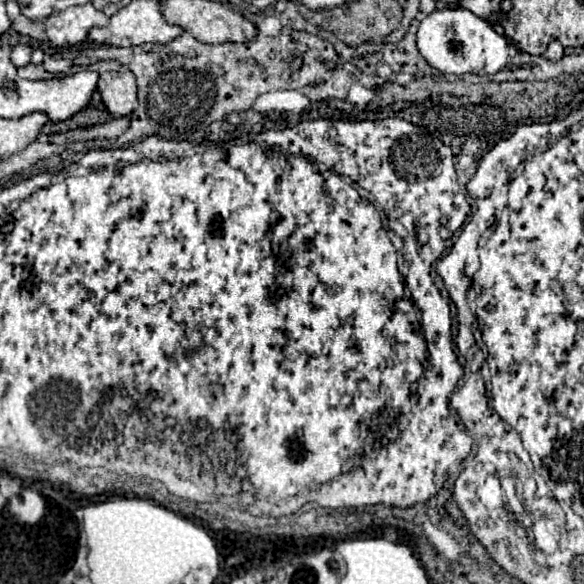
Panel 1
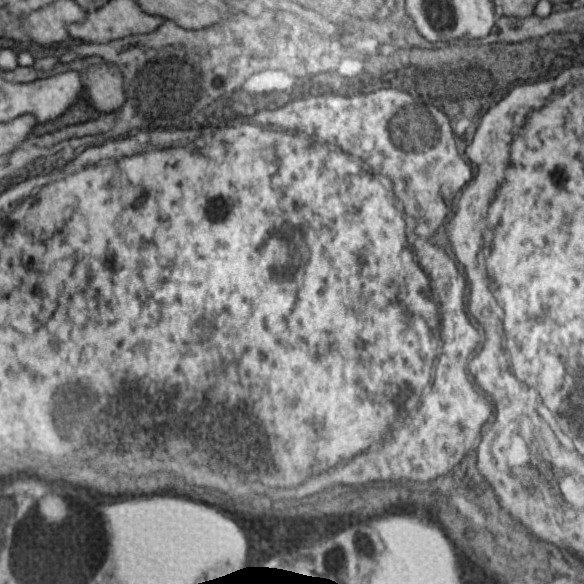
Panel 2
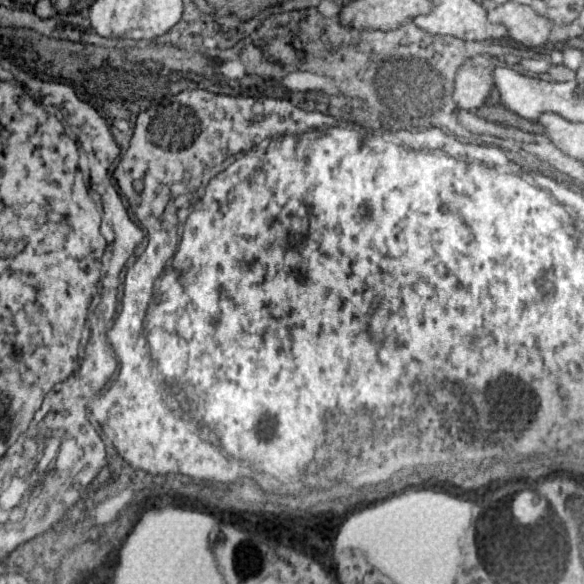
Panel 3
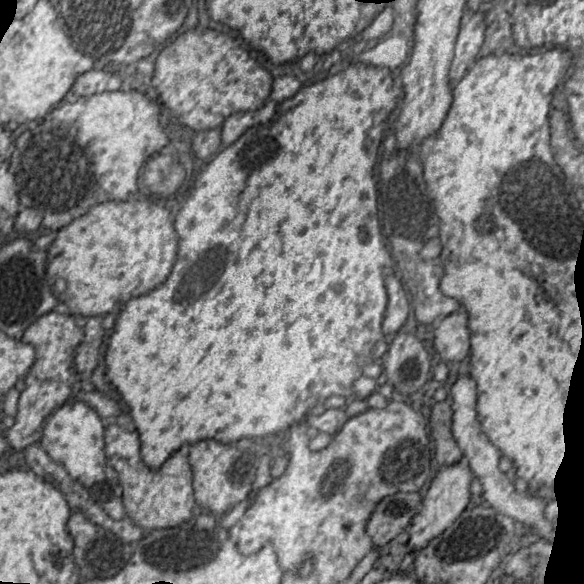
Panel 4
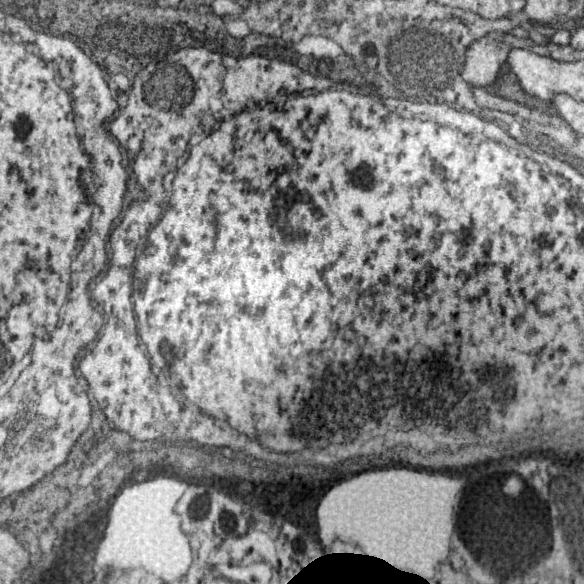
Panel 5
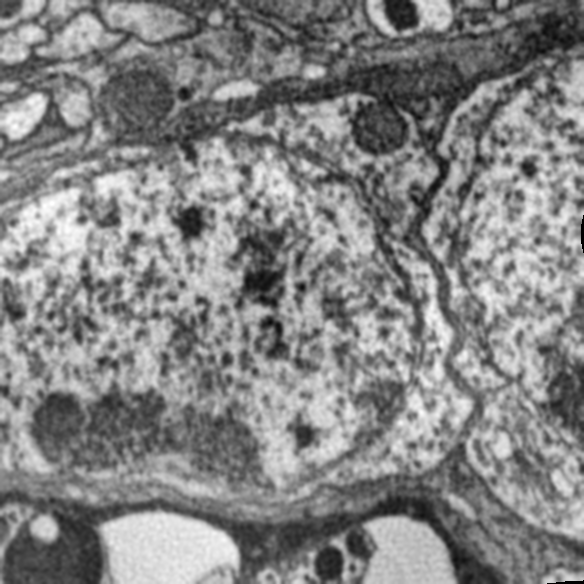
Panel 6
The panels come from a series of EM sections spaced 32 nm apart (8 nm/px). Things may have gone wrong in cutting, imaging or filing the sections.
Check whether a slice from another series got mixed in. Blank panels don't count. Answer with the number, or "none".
4

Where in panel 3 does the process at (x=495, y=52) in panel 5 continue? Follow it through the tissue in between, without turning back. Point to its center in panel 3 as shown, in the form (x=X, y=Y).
(x=473, y=79)

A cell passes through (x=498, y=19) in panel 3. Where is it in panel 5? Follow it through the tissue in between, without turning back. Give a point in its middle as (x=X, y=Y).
(x=543, y=3)

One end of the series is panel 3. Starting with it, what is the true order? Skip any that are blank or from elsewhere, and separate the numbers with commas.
3, 1, 6, 2, 5

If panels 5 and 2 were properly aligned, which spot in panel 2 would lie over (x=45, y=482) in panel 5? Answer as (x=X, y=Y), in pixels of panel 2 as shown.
(x=518, y=530)

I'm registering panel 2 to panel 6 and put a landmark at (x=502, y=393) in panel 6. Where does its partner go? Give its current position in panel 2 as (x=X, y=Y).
(x=518, y=400)

